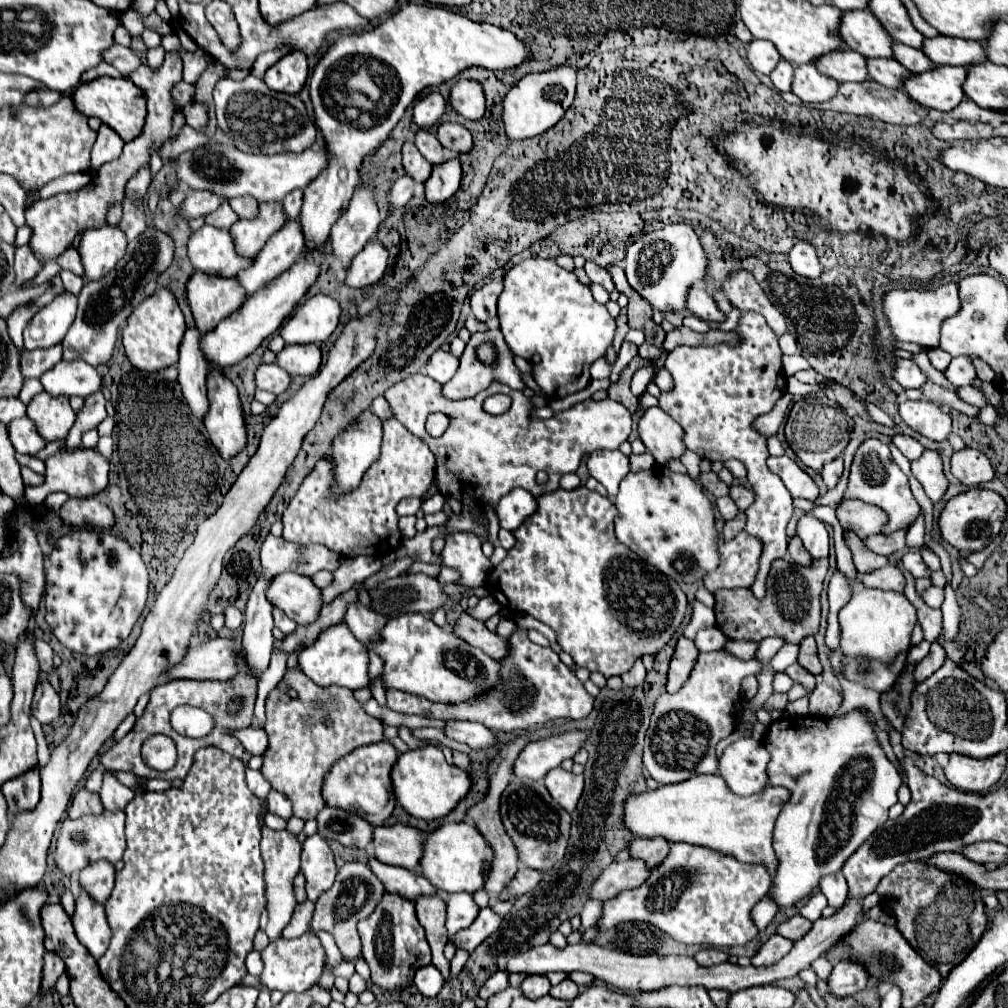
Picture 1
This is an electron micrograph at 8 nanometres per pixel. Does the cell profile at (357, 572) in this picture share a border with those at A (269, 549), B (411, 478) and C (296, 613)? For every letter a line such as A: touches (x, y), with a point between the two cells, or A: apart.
A: touches (338, 566)
B: touches (363, 555)
C: touches (322, 596)

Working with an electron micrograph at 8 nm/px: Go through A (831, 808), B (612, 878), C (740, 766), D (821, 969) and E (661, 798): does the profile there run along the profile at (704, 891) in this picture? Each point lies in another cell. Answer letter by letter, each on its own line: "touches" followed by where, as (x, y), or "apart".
A: touches (770, 885)
B: touches (629, 888)
C: apart
D: apart
E: touches (725, 853)

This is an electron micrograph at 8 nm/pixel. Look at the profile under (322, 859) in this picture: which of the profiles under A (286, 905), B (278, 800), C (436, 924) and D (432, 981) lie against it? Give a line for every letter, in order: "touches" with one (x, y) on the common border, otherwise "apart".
A: touches (299, 857)
B: apart
C: apart
D: apart

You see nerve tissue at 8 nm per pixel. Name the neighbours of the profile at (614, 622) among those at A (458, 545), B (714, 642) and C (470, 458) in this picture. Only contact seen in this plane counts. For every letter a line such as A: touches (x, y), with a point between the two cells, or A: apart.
A: touches (487, 576)
B: apart
C: touches (548, 493)

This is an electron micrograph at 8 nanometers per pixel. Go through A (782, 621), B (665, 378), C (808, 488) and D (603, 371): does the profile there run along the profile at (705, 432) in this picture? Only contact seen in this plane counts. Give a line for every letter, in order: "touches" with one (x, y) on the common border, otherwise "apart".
A: touches (765, 580)
B: touches (672, 379)
C: touches (779, 478)
D: apart

